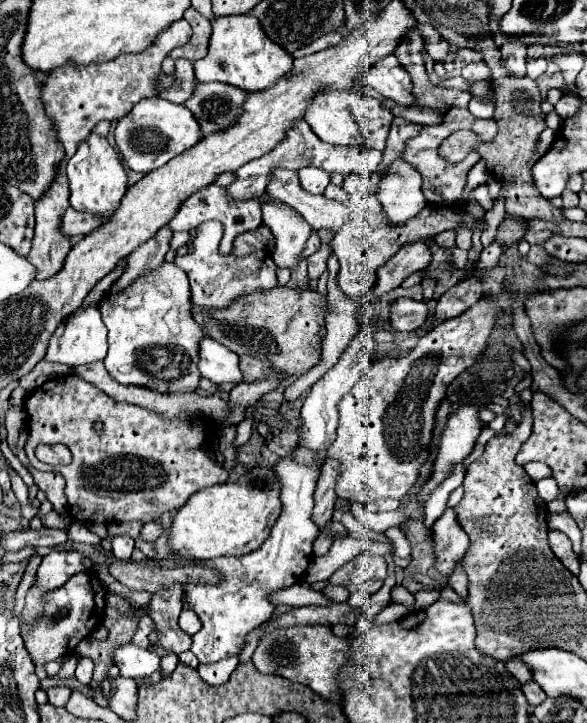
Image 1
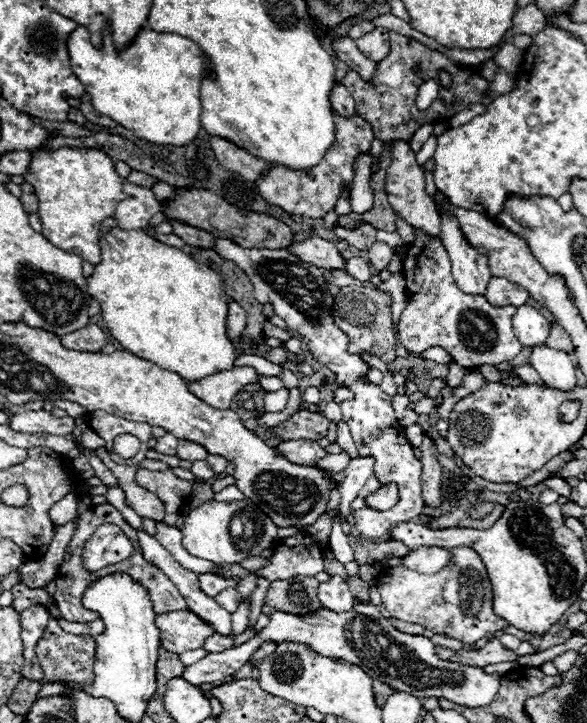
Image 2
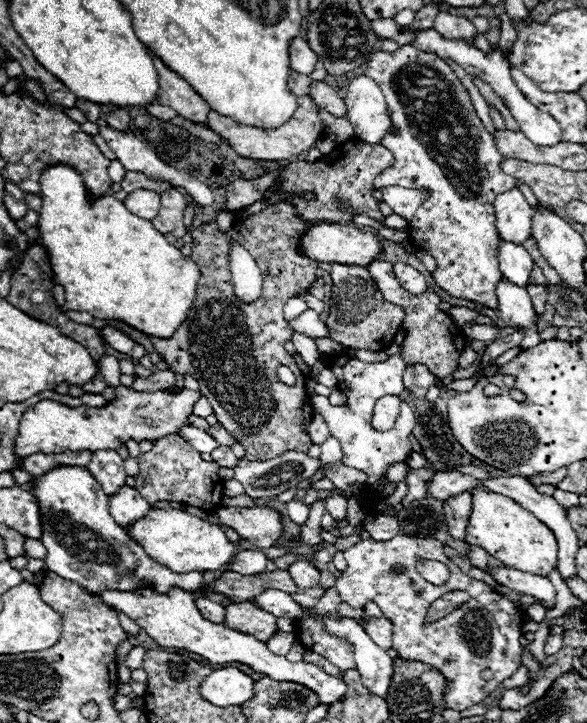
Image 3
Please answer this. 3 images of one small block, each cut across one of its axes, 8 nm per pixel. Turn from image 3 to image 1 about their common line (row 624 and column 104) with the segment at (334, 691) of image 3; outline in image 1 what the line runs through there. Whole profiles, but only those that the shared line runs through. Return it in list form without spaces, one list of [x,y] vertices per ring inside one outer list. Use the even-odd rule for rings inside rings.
[[[90,134],[88,140],[80,144],[78,152],[68,160],[66,174],[70,180],[70,206],[78,212],[90,212],[94,216],[100,216],[102,222],[108,222],[114,216],[122,196],[128,190],[126,172],[118,158],[118,152],[108,144],[106,138],[96,134]]]

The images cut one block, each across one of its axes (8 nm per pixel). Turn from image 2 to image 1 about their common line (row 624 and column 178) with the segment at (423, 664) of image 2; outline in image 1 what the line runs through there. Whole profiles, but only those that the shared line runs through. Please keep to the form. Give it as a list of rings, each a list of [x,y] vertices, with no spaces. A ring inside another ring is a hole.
[[[162,262],[122,292],[104,296],[100,300],[100,314],[108,328],[110,344],[104,364],[120,384],[146,386],[160,394],[198,390],[198,344],[204,332],[192,318],[188,276],[174,262]]]

